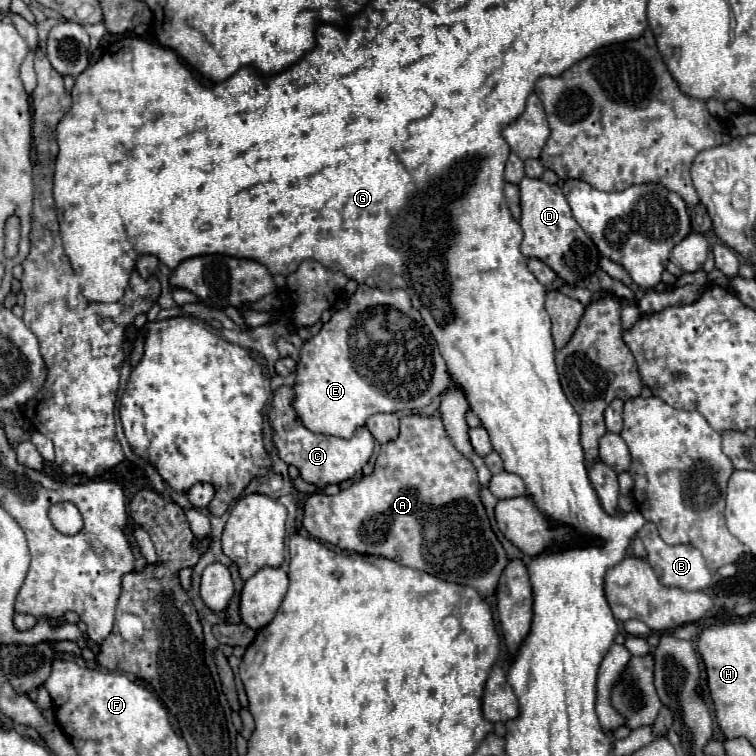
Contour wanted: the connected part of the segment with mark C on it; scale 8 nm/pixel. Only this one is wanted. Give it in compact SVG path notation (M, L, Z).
M280 387L274 393L272 407L268 413L270 425L274 429L274 445L280 453L280 459L288 465L298 467L300 477L308 483L314 483L320 489L330 483L342 483L342 481L352 479L372 457L372 449L374 449L372 433L366 427L360 427L348 441L334 437L334 435L312 433L302 425L300 417L292 409L292 401L294 401L292 387Z

